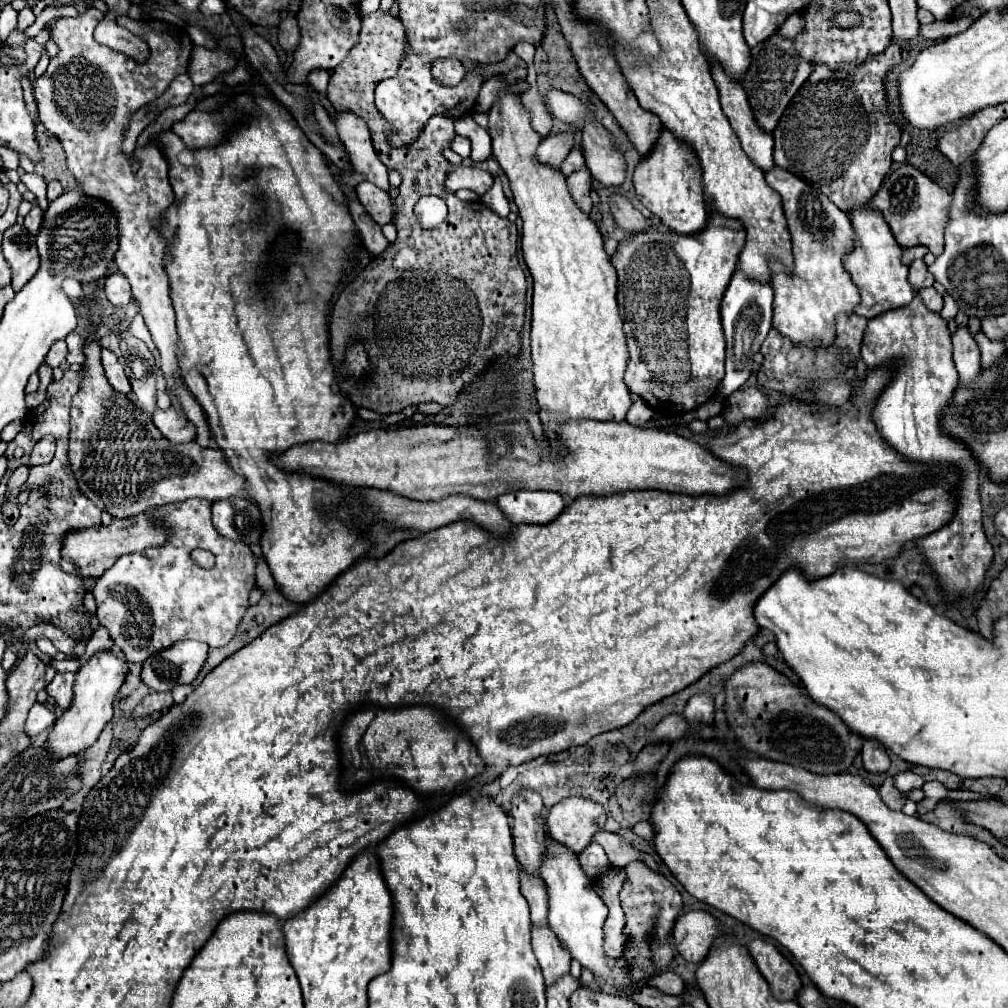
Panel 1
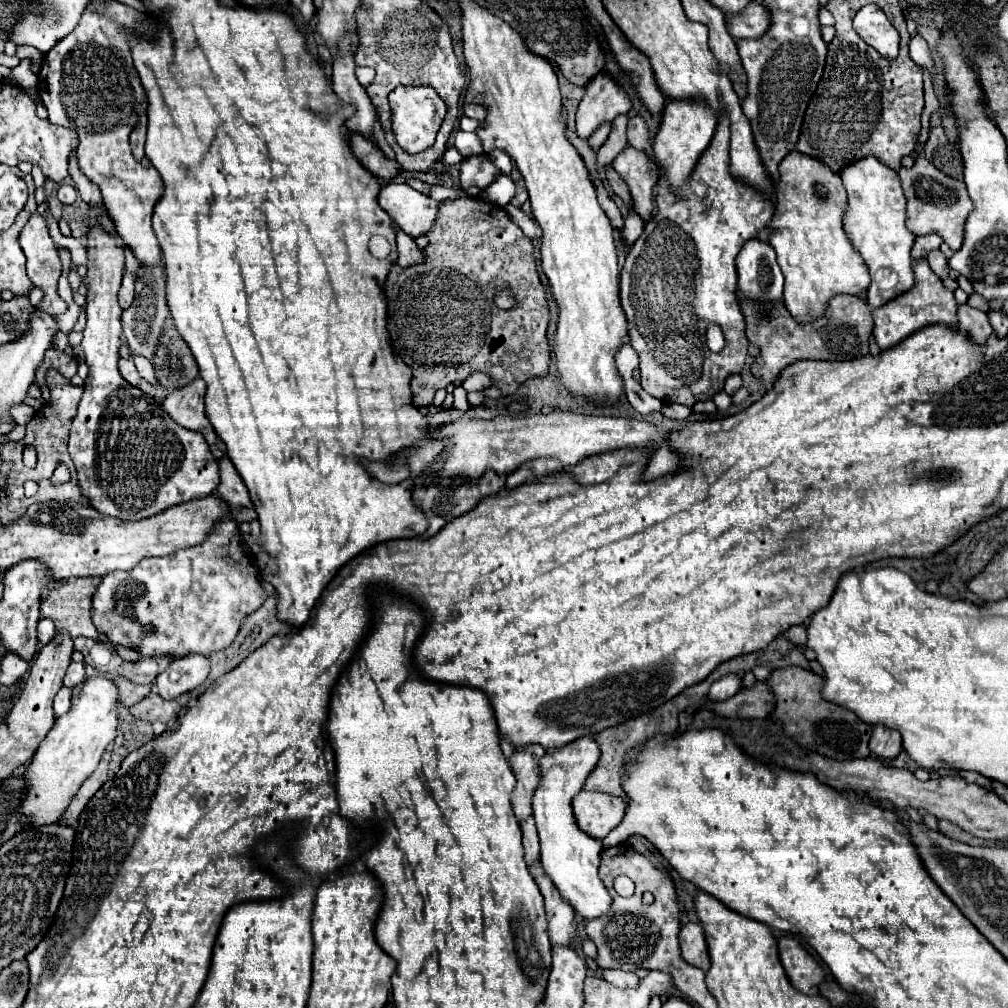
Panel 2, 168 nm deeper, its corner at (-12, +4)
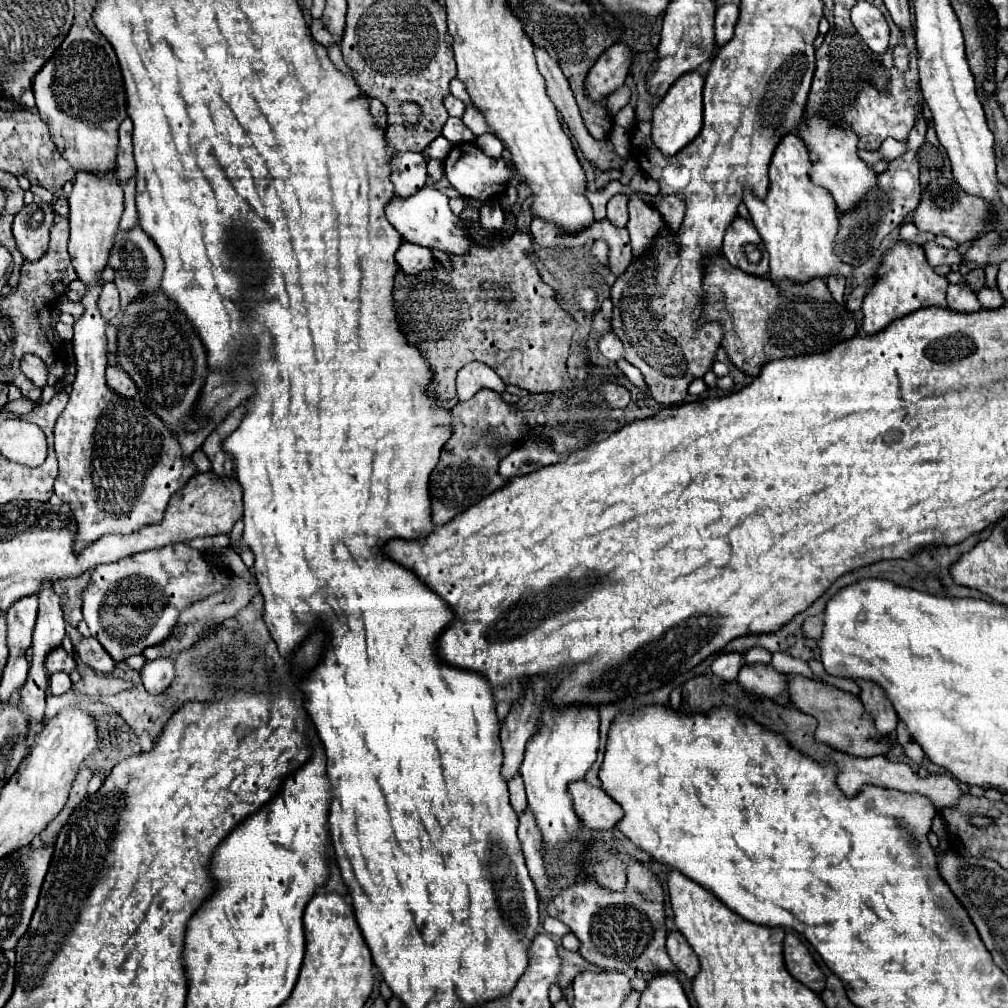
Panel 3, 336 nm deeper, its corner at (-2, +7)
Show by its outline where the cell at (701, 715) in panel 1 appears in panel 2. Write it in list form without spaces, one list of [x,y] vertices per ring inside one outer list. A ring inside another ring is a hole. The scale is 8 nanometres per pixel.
[[[727,674],[721,680],[713,682],[707,698],[713,702],[725,702],[731,696],[735,696],[739,690],[741,690],[741,680],[735,674]]]

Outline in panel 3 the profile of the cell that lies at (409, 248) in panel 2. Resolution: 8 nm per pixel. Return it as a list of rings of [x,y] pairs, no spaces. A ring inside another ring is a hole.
[[[407,241],[401,245],[401,249],[397,251],[395,257],[397,257],[401,271],[407,273],[407,275],[417,275],[417,273],[429,271],[437,263],[431,249],[419,247],[419,245],[413,245],[413,243],[407,243]]]

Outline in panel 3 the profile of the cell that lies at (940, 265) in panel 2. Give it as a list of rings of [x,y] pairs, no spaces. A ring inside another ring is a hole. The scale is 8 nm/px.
[[[935,241],[923,245],[925,249],[925,255],[927,255],[927,261],[931,267],[937,267],[937,265],[959,265],[961,263],[961,253],[957,249],[945,249],[941,245],[937,245]]]

